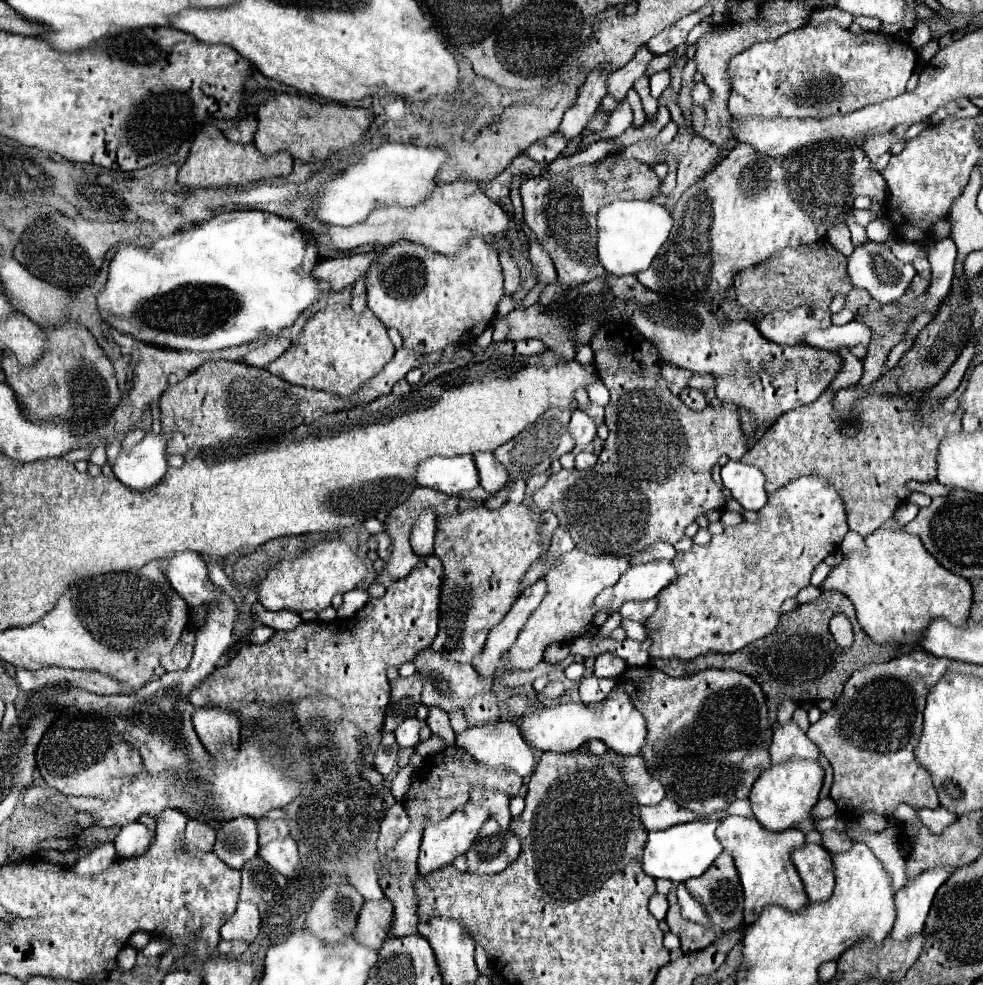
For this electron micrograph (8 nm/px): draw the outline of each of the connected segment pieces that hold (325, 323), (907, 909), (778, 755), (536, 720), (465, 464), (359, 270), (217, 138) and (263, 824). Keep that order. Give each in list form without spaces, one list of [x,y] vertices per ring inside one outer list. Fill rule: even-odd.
[[[324,309],[324,311],[318,311],[316,315],[312,315],[304,323],[302,333],[284,351],[284,355],[280,355],[276,361],[272,361],[268,365],[268,371],[292,385],[320,389],[326,393],[334,393],[342,399],[356,397],[360,393],[360,389],[364,385],[368,385],[368,381],[376,373],[380,373],[380,369],[384,369],[384,365],[394,357],[396,349],[402,347],[402,335],[396,329],[388,329],[388,333],[386,333],[386,327],[380,325],[380,321],[374,315],[372,315],[372,331],[368,331],[368,329],[354,331],[354,317],[352,317],[352,331],[348,331],[340,323],[340,321],[344,321],[342,317],[330,317],[326,313],[330,313],[330,311]]]
[[[938,865],[936,869],[928,869],[916,875],[900,891],[896,891],[898,917],[890,933],[896,941],[902,941],[924,929],[924,921],[928,917],[936,891],[944,881],[948,881],[954,871],[956,869],[952,869],[950,865]]]
[[[792,719],[774,729],[774,737],[770,745],[772,763],[782,763],[792,757],[816,761],[818,755],[820,755],[818,747],[806,737],[806,733]]]
[[[616,685],[612,693],[604,699],[604,707],[598,711],[588,709],[582,703],[560,703],[554,707],[544,707],[540,711],[528,713],[522,719],[520,733],[524,741],[538,751],[554,751],[554,753],[572,753],[580,749],[580,745],[588,739],[600,739],[608,749],[622,755],[640,755],[642,745],[646,743],[646,721],[644,715],[630,703],[628,695]]]
[[[434,455],[416,467],[416,485],[430,487],[446,495],[460,495],[464,491],[476,489],[480,483],[472,455]]]
[[[376,251],[366,253],[366,255],[346,255],[346,257],[338,257],[338,259],[320,261],[314,267],[312,277],[316,277],[316,281],[328,281],[330,283],[328,293],[338,293],[344,287],[352,285],[356,279],[366,275],[374,255],[376,255]]]
[[[214,125],[202,127],[196,135],[186,163],[178,171],[178,183],[184,187],[238,187],[270,177],[288,177],[292,173],[292,155],[288,151],[278,151],[270,157],[262,155],[254,143],[234,143],[228,141],[222,131]]]
[[[258,819],[258,837],[260,845],[266,845],[272,839],[280,839],[288,835],[288,823],[284,819],[280,821],[270,821],[270,819]]]

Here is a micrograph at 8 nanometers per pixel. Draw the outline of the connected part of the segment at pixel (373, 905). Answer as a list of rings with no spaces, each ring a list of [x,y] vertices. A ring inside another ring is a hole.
[[[386,897],[380,901],[364,901],[352,935],[362,945],[380,949],[382,943],[386,941],[390,921],[392,921],[392,903]]]

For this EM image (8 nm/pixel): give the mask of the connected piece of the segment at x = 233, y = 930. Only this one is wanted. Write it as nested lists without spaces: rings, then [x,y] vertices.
[[[240,901],[236,913],[222,925],[220,935],[226,941],[232,941],[232,939],[254,941],[254,937],[258,935],[258,929],[260,929],[258,907],[254,903]]]

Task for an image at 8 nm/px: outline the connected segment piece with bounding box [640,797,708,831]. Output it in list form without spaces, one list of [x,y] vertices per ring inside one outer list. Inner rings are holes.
[[[668,797],[654,807],[640,807],[640,815],[642,815],[642,823],[648,831],[668,829],[670,825],[680,825],[684,821],[706,821],[708,819],[708,815],[696,815],[690,809],[676,805]]]

